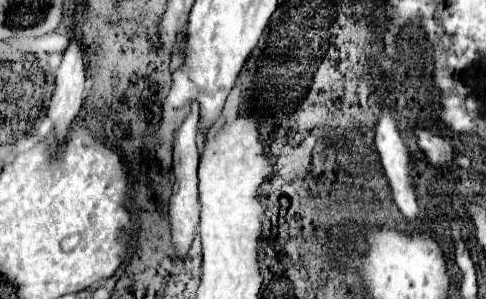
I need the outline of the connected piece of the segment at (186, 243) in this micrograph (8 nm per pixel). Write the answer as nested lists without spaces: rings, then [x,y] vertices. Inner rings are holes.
[[[199,105],[191,107],[191,115],[183,121],[175,137],[175,151],[173,151],[173,195],[169,199],[169,225],[171,225],[171,245],[177,251],[177,257],[183,261],[193,239],[199,235],[199,191],[197,191],[197,165],[199,165],[199,151],[195,145],[199,123]]]

